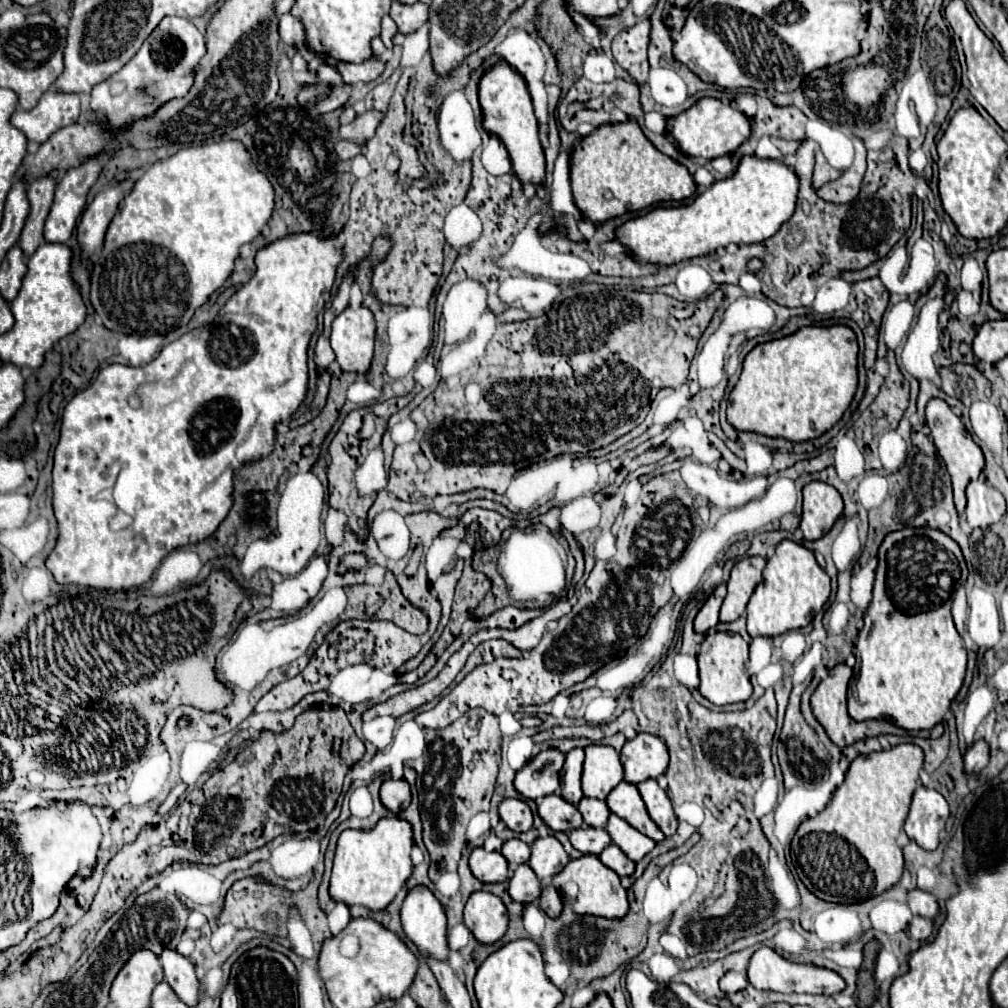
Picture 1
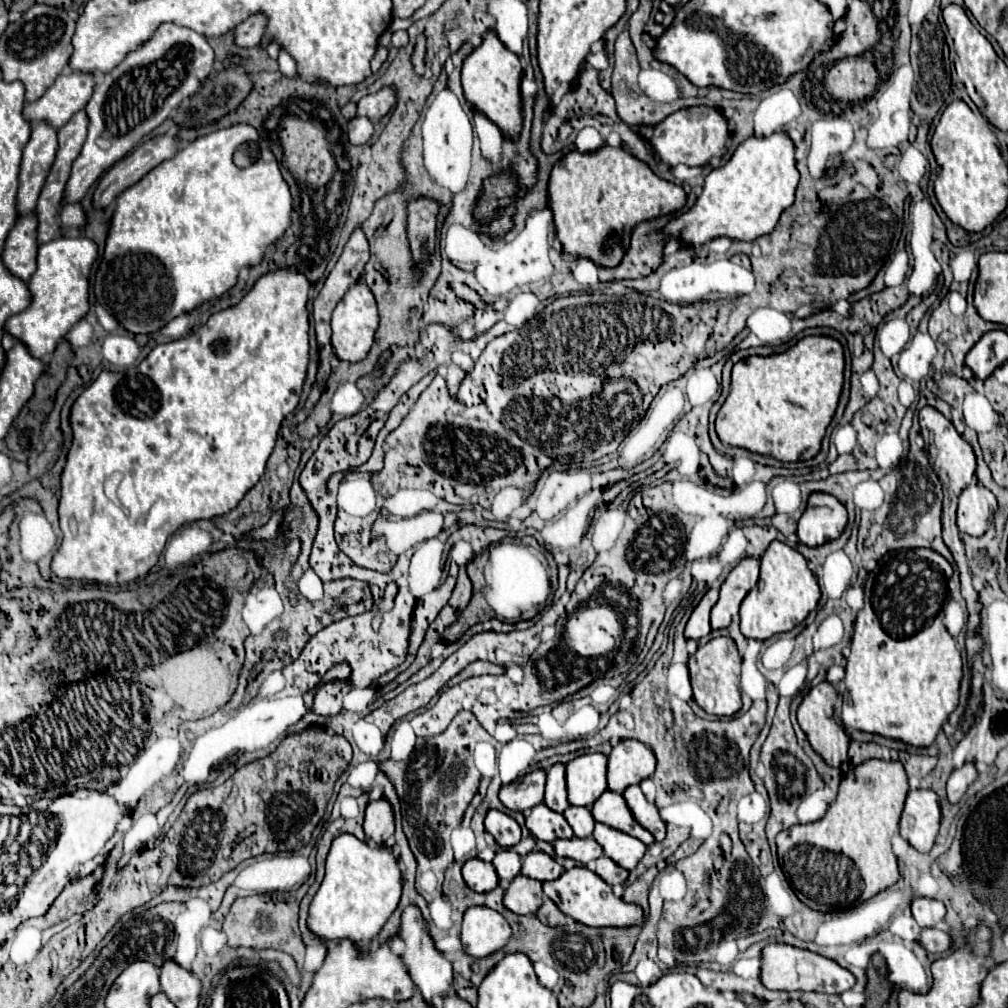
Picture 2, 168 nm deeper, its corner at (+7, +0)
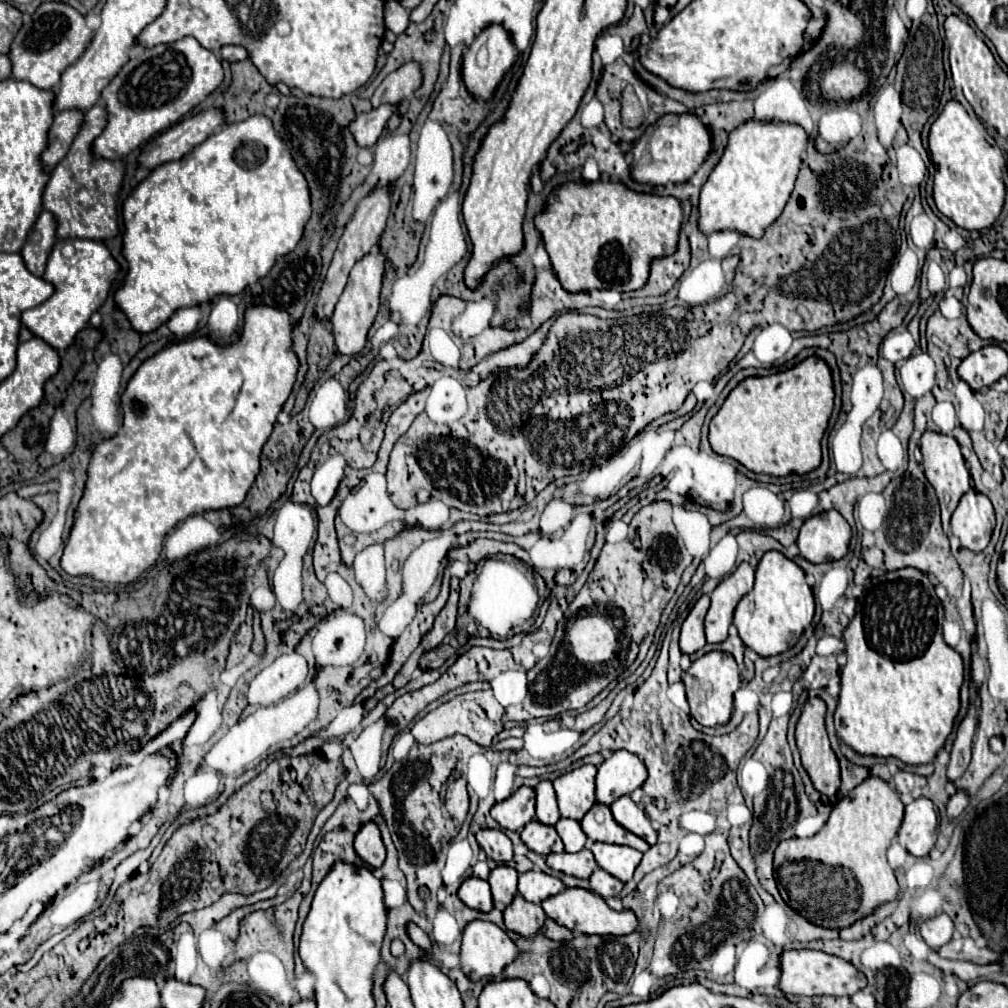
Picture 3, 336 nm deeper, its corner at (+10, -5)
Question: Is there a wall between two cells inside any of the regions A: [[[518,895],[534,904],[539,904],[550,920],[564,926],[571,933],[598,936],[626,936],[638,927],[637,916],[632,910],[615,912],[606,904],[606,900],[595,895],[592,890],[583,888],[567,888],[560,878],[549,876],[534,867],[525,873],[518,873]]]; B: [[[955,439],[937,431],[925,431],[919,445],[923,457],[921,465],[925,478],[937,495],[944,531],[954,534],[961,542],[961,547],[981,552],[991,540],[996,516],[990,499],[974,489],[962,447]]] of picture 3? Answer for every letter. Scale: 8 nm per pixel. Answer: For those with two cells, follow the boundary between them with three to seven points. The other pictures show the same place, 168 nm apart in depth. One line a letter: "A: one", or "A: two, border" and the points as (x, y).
A: two, border (565, 886), (557, 894), (544, 899), (539, 904)
B: two, border (972, 485), (960, 498), (949, 518), (950, 532)

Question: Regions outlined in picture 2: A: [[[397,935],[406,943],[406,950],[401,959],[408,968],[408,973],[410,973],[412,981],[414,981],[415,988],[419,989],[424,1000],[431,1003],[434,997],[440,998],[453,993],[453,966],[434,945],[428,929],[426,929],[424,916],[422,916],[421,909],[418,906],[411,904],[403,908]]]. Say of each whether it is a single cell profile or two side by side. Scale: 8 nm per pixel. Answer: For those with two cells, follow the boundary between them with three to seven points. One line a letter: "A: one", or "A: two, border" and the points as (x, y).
A: one

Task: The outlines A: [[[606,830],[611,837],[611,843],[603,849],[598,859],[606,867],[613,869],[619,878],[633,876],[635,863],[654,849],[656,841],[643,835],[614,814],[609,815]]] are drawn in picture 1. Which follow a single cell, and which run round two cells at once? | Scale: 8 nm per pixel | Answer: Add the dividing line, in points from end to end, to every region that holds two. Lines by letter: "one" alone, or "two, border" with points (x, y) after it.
A: two, border (611, 842), (623, 852), (634, 863)

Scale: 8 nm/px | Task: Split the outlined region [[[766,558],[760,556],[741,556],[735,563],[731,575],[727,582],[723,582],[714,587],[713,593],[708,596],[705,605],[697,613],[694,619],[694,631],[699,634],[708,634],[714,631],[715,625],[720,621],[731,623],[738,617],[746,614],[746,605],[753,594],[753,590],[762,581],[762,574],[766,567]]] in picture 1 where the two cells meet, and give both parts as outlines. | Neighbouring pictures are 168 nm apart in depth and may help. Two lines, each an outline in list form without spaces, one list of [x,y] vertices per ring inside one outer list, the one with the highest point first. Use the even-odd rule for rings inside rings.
[[[741,556],[735,563],[726,582],[728,593],[723,600],[719,619],[731,623],[746,614],[746,605],[753,590],[762,581],[766,558],[760,556]]]
[[[726,583],[718,584],[712,592],[694,619],[694,631],[696,633],[708,634],[708,632],[714,631],[715,625],[720,622],[721,606],[728,593]]]

